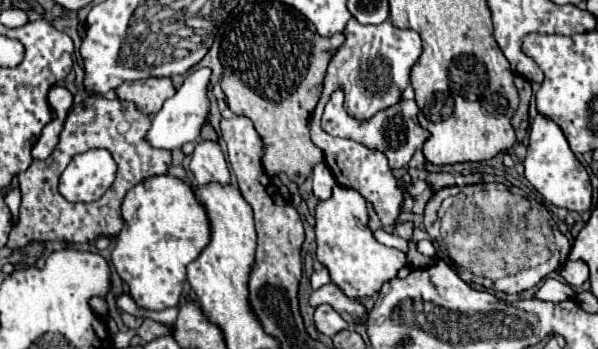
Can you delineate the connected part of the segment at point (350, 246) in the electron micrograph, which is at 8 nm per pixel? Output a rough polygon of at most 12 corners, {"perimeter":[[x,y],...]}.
{"perimeter":[[335,185],[315,209],[317,259],[347,297],[407,265],[369,227],[365,197]]}

